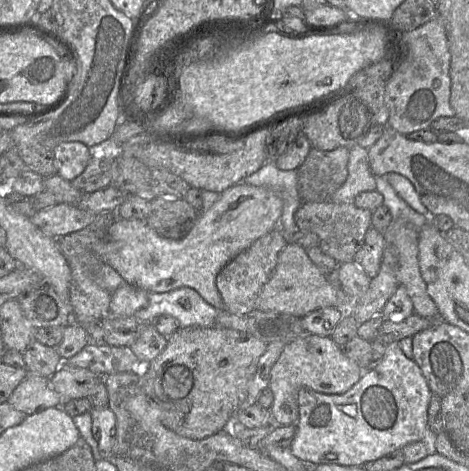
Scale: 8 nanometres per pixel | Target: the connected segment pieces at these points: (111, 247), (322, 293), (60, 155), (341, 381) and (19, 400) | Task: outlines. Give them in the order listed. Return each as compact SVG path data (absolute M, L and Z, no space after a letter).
M238 183L220 193L219 199L207 211L198 213L194 227L181 240L170 240L159 236L146 221L117 218L109 228L106 237L95 244L93 252L103 263L116 270L128 284L150 293L165 293L182 287L192 288L207 303L223 311L224 303L216 286L217 275L257 239L279 228L282 211L283 200L273 190Z
M286 243L280 251L276 267L260 290L255 309L275 311L303 318L308 313L323 307L337 307L342 291L331 285L310 261L304 248L297 244Z
M63 142L53 149L57 174L72 181L79 176L95 154L95 150L82 142Z
M304 333L285 344L282 353L270 371L268 388L273 393L269 411L273 422L282 426L296 425L299 420L298 392L307 388L324 394L344 394L362 376L362 370L349 359L331 337Z
M31 373L16 386L7 402L25 415L61 406L61 398L52 388L50 379Z

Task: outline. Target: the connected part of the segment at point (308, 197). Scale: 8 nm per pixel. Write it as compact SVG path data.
M311 148L297 168L297 189L302 203L321 202L340 188L348 175L349 148L324 151Z

